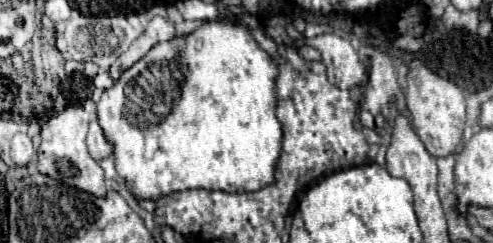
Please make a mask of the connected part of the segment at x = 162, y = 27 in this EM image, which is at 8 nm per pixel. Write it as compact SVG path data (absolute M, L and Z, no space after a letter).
M155 16L147 30L131 44L131 48L127 52L123 52L115 62L113 66L109 68L109 76L113 80L117 80L121 76L121 72L125 72L125 68L131 68L137 60L141 60L141 56L145 56L149 52L149 48L153 48L153 44L161 42L161 40L171 40L175 36L175 30L173 30L173 24L167 20L167 18L161 18L161 16Z

